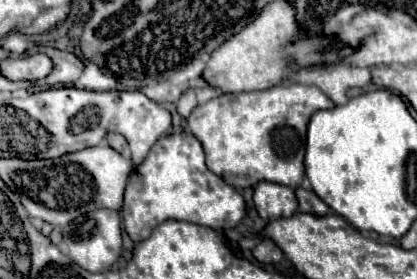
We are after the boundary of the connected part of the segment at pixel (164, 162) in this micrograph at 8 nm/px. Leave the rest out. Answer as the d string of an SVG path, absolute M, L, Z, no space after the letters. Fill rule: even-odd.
M181 132L159 138L143 164L133 170L125 188L121 216L129 238L139 242L145 240L145 236L149 236L149 232L163 220L185 220L213 228L217 232L225 232L241 222L245 210L247 208L243 196L207 170L203 146L199 140L189 132Z

